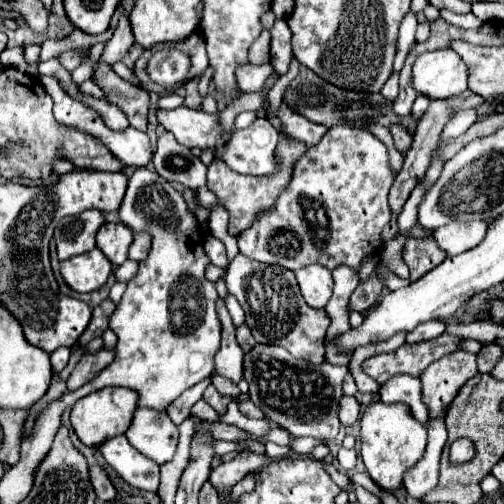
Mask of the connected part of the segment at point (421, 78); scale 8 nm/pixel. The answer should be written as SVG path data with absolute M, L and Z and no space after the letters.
M450 48L424 52L416 58L414 88L430 98L448 98L462 94L468 86L468 66Z

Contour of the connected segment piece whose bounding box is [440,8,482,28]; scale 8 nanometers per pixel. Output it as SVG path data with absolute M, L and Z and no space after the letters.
M440 10L440 16L446 20L446 22L450 22L450 24L454 24L454 26L460 26L460 28L478 28L478 24L482 24L472 12L470 14L456 14L456 12L450 12L450 10Z

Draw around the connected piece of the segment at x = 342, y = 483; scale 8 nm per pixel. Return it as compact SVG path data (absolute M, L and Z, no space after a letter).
M320 460L320 462L331 476L332 480L341 488L342 491L347 491L351 486L353 486L352 479L345 474L338 472L333 464L327 464L323 460Z

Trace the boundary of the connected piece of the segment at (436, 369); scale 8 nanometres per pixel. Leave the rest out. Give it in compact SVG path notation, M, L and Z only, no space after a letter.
M448 354L430 364L420 376L422 400L430 408L430 420L446 416L458 390L478 374L474 354Z

